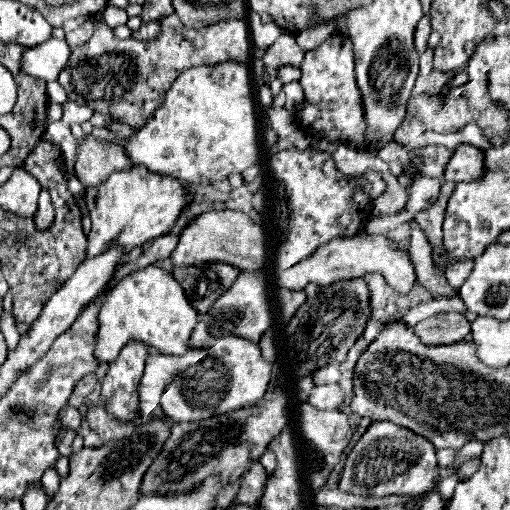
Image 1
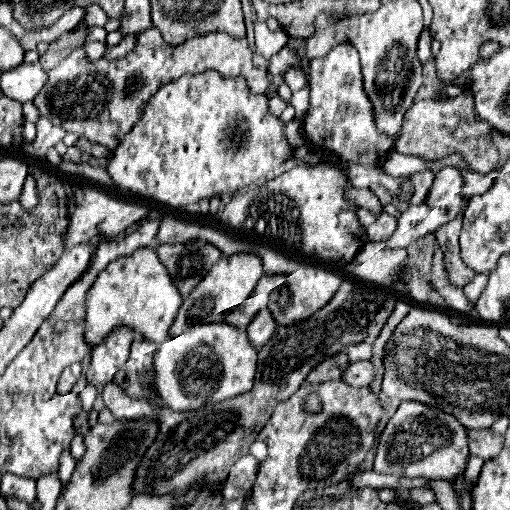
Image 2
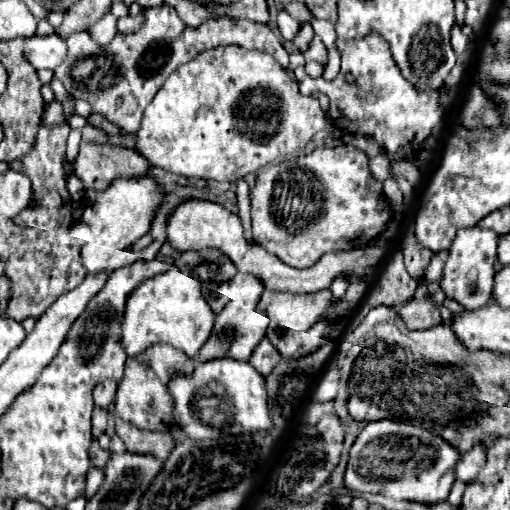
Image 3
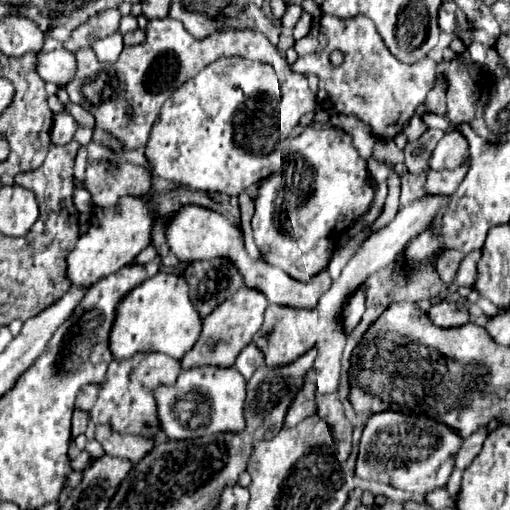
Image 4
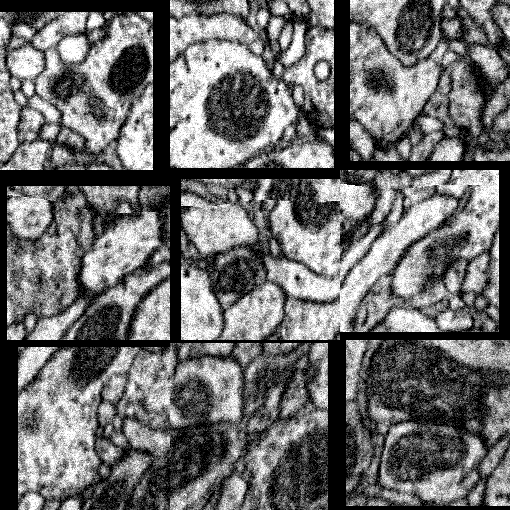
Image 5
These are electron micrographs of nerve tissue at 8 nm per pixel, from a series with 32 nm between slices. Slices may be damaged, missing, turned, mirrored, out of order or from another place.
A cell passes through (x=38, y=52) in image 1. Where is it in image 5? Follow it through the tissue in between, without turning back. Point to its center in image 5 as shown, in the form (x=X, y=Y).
(x=25, y=62)

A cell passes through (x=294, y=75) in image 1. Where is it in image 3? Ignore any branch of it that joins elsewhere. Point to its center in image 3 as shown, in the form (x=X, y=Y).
(x=317, y=51)

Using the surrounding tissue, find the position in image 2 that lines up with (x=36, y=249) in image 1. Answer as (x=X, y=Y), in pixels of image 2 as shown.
(x=22, y=235)

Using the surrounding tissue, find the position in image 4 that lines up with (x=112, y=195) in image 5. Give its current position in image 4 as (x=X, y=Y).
(x=122, y=195)

